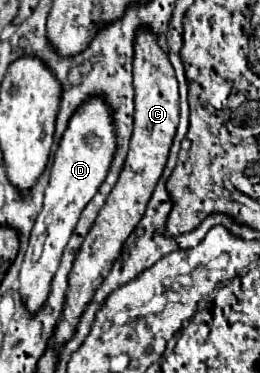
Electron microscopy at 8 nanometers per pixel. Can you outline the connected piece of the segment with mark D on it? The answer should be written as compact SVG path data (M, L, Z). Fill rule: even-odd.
M94 94L76 108L54 154L44 206L32 228L30 246L26 250L26 258L20 268L18 290L24 296L24 304L28 310L34 312L46 302L50 292L50 280L58 270L60 256L76 228L76 222L84 206L94 198L96 190L108 176L112 158L116 154L116 146L118 146L118 138L116 138L114 112L104 96Z

